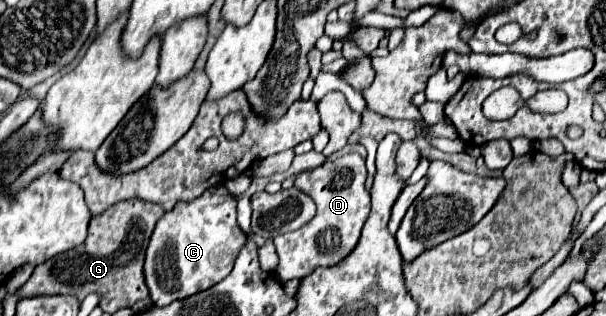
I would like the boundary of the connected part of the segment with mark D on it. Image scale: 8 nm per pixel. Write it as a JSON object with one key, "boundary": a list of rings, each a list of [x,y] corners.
{"boundary":[[[345,154],[335,160],[325,160],[321,166],[305,170],[295,178],[295,186],[311,196],[317,204],[317,214],[299,230],[281,234],[273,240],[279,256],[279,266],[275,268],[279,282],[303,278],[319,266],[333,266],[355,248],[371,208],[369,192],[365,190],[365,178],[367,168],[359,154]]]}

